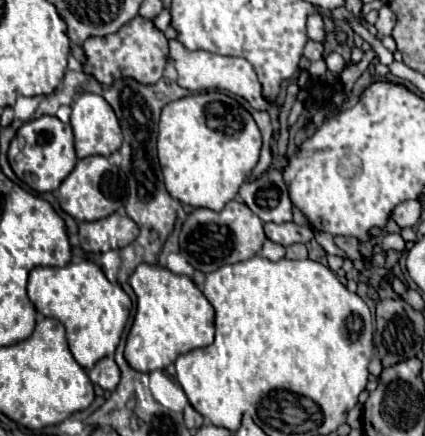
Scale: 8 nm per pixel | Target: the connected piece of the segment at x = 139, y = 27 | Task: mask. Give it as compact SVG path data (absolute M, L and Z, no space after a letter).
M136 16L116 34L110 34L106 38L88 38L82 48L86 54L84 72L94 76L104 90L118 78L134 78L142 84L154 84L162 78L168 62L168 38L154 26L152 20L142 16Z

